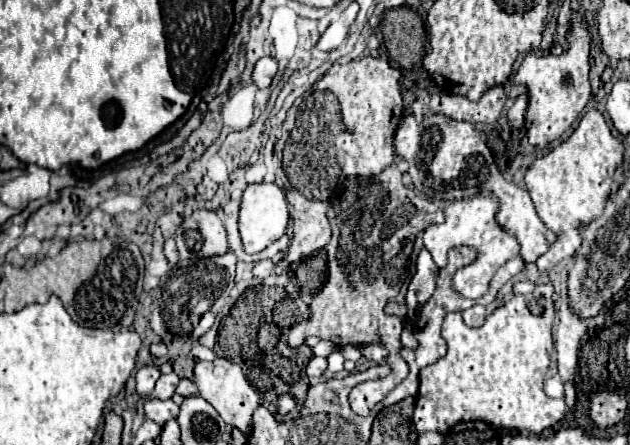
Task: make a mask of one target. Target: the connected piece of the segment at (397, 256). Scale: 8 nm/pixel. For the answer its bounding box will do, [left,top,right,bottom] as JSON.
[287,164,445,416]

